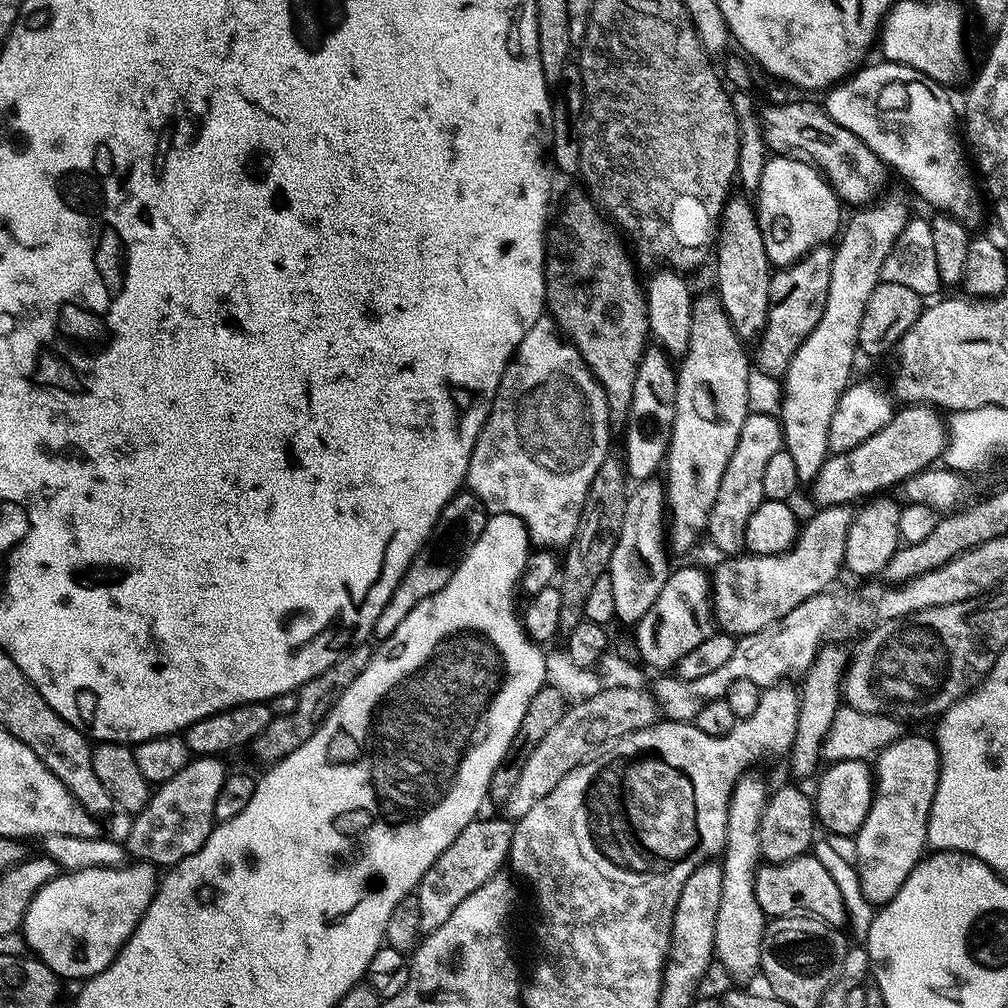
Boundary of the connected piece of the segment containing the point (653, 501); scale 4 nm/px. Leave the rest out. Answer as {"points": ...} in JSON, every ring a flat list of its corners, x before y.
{"points":[[653,478,641,480,626,502,626,514,622,514,622,530,618,534,618,542,614,546,614,554,608,563,606,575,610,578,610,586,614,586,614,610,619,623,635,626,641,618,654,606,654,598,662,594,662,586,666,586,670,565,668,565,670,549,666,543,666,484,663,479]]}

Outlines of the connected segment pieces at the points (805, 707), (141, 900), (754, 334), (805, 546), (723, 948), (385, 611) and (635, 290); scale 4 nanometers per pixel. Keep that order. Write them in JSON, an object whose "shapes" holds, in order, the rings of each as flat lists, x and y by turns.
{"shapes":[[[836,642,825,643,807,672,803,673,801,680,804,681,798,684,800,694,798,730,794,734,792,751,786,756,786,761,788,760,792,772,796,776,808,776,812,771,815,773,821,767,824,740,828,736,835,712,842,705,844,671,848,668,850,659,849,653,847,651,844,653,840,647,841,645]],[[132,862,118,868,77,868,57,874,30,902,21,935,36,958,61,979,96,976,137,928,156,893,156,872,151,864]],[[729,195,728,201,724,203,722,219,718,225,718,247,714,252,714,260,716,256,716,288,715,291,720,297,720,305,724,307,724,313,730,318,730,326,734,326,734,334,738,334,738,338,743,342,755,342,760,339,762,330,766,326,766,318,768,317,768,308,772,305,772,291,770,290,770,282,772,281,773,267,766,258,766,246,762,242,762,230,760,229,760,220,756,217,756,210,751,199,748,200,744,196]],[[849,505,816,508,812,520,803,521,792,547,769,556,754,556,751,554,732,554,713,571,710,576,712,585,712,615,719,631,737,638,746,634,754,634,790,614,794,606,802,606,812,596,819,592,827,592,833,587,836,575,844,568,846,554,846,534,852,525,853,509]],[[745,774,732,788,726,818,726,842,722,853,722,903,718,905,718,922,714,922,714,953,721,964,736,980,748,980,759,973,760,951,766,927,766,917,754,894,756,869,762,863,760,854,760,823,768,804,770,788,760,776]],[[457,492,456,497,442,510,432,531,431,543,421,548,420,553,413,558,406,574,402,574,394,594,390,594,390,602,382,606,382,614,378,614,378,622,374,622,372,627,372,636,377,641,390,638,390,634,394,634,398,626,402,626,406,614,410,614,410,610,414,610,418,602,430,598,430,594,438,594,438,590,442,590,442,586,446,586,446,582,454,578,455,568,460,564,464,553,474,542,478,542,478,534,486,530,489,515,482,501,473,492]],[[581,194,570,197,565,202,560,217,557,220,555,217,546,240,544,258,544,298,547,311,551,319,555,320,556,327,578,350,578,354,582,354,596,383,604,387,611,419,620,420,619,422,627,421,634,378,638,374,640,359,644,357,645,347,650,340,646,292,642,287,642,280,636,277,637,265,626,244,624,249,623,243,625,241,621,233,596,207,591,196]]]}

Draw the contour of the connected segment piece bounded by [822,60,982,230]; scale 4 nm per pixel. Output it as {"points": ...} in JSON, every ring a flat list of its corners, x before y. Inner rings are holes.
{"points":[[885,60,878,62,857,69,847,79,827,89,826,98,822,100,824,110,836,123,861,139,866,148,891,171,898,170,924,201,936,207,937,211,954,217,965,228,974,230,980,222,982,208,978,205,978,190,968,168,968,156,958,131,958,112,954,110,948,90,913,67]]}

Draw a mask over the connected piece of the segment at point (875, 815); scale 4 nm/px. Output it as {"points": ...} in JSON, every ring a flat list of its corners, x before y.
{"points":[[901,735,899,740,895,740,890,746,886,746,880,750,875,757,874,762,874,795,872,805,866,814,866,820,862,822,862,826,856,831,854,843,856,843,856,856,854,855,854,867,857,876,860,877,860,889,864,891,864,899,873,906,883,906,890,902,890,898,894,898,894,894,898,894,898,890,902,890,902,882,906,882,908,875,914,870,914,866,919,864,926,852,928,843,928,815,930,814,930,806,934,802,934,794,938,786,938,778,940,777,940,751,936,748,935,739,924,736,908,736]]}

